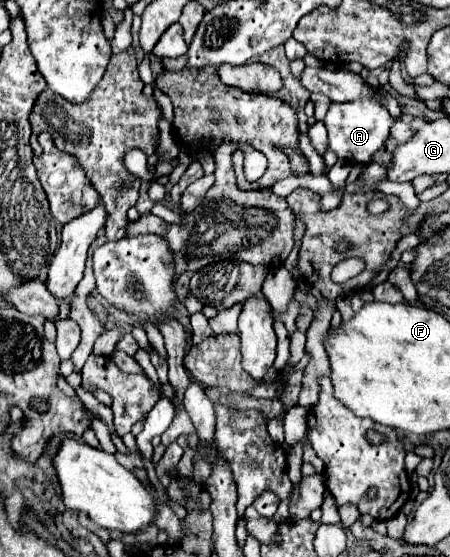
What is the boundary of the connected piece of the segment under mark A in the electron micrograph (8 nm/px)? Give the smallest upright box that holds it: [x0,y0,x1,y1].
[325,100,397,164]

